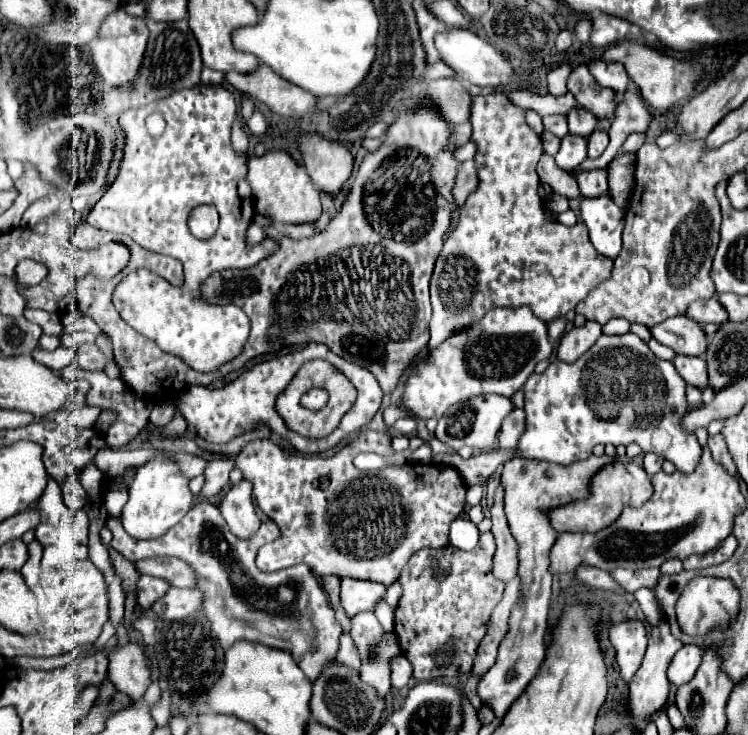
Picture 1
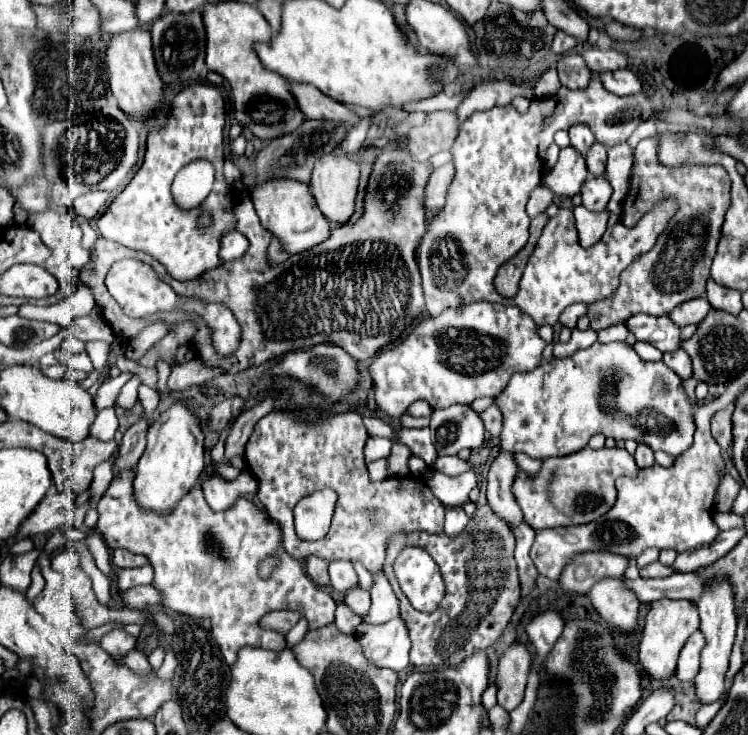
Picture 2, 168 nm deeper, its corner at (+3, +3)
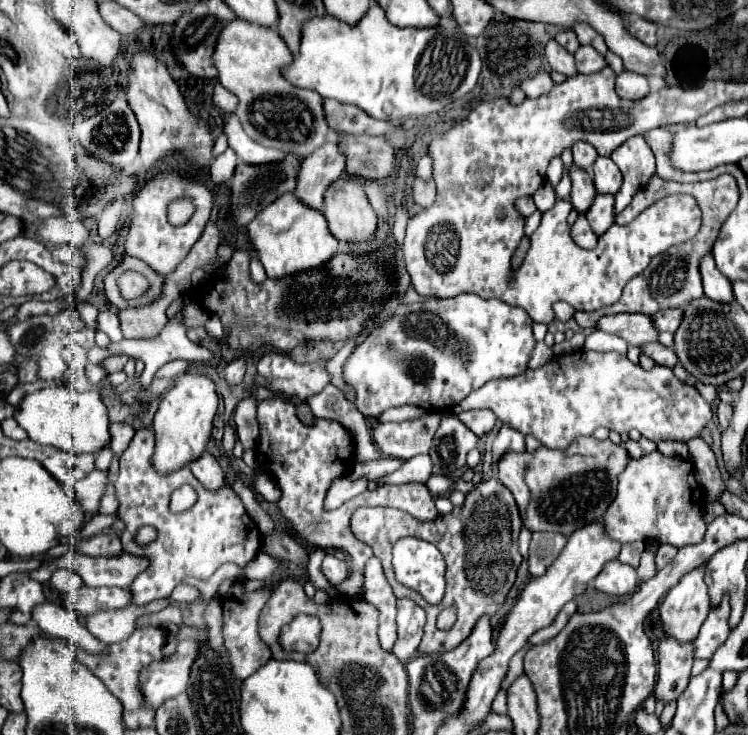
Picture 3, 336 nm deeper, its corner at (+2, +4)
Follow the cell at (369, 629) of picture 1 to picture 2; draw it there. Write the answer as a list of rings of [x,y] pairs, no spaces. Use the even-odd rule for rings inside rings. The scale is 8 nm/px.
[[[361,586],[353,588],[353,592],[347,592],[343,596],[343,602],[355,612],[359,614],[361,618],[365,618],[369,614],[369,608],[371,608],[371,598],[369,598],[369,592],[361,590]]]

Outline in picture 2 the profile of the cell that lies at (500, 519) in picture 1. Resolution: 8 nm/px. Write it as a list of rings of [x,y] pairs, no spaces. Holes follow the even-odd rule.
[[[501,452],[497,460],[491,464],[489,470],[489,484],[487,484],[487,502],[493,514],[509,524],[515,530],[521,520],[523,512],[513,496],[513,482],[517,478],[517,466],[513,464],[513,454]]]

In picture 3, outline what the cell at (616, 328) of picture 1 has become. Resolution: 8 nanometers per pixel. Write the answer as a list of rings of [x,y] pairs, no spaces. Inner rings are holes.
[[[590,331],[586,341],[584,341],[584,349],[592,349],[592,351],[616,351],[616,353],[626,353],[628,345],[622,343],[622,339],[614,337],[614,335],[606,335],[604,331]]]

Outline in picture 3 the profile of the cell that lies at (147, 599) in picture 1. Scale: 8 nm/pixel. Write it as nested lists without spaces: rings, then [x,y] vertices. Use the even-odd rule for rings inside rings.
[[[74,553],[74,555],[62,555],[58,559],[46,561],[38,569],[28,571],[28,575],[38,583],[46,583],[56,569],[70,567],[80,573],[84,585],[96,583],[90,587],[102,587],[102,583],[112,583],[106,587],[128,587],[136,579],[136,575],[146,571],[148,565],[150,565],[148,557],[138,557],[130,553],[122,553],[116,557],[86,557]]]

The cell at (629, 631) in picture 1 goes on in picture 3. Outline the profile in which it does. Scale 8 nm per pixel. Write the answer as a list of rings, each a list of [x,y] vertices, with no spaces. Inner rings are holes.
[[[612,559],[604,565],[600,575],[594,579],[594,587],[610,597],[616,597],[616,599],[632,595],[638,587],[636,569],[628,563]]]

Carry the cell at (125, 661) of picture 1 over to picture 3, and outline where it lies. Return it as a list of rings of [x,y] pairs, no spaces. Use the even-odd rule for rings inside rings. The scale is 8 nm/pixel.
[[[169,599],[150,601],[148,605],[128,605],[122,609],[110,609],[110,611],[98,611],[94,615],[86,615],[86,629],[102,643],[112,645],[120,643],[122,639],[128,639],[136,627],[136,619],[146,613],[158,613],[170,603]]]

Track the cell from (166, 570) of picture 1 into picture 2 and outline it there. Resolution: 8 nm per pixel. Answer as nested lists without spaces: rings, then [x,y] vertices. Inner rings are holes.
[[[113,552],[111,556],[111,564],[117,566],[117,568],[135,568],[135,566],[145,566],[149,564],[149,560],[145,556],[137,556],[137,554],[131,554],[131,552]]]

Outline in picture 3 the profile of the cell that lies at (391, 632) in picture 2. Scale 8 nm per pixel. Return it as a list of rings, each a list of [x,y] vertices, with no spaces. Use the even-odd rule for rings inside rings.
[[[410,597],[396,601],[398,607],[398,641],[394,645],[394,655],[400,661],[408,661],[418,655],[418,645],[422,639],[422,629],[426,625],[426,613]]]

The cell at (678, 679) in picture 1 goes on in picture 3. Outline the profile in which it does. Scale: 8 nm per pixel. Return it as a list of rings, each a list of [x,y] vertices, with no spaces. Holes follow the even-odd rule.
[[[728,593],[722,597],[718,607],[712,607],[706,621],[702,623],[702,629],[696,637],[696,651],[694,657],[696,659],[710,659],[716,649],[728,639],[730,635],[730,603],[728,603]]]

